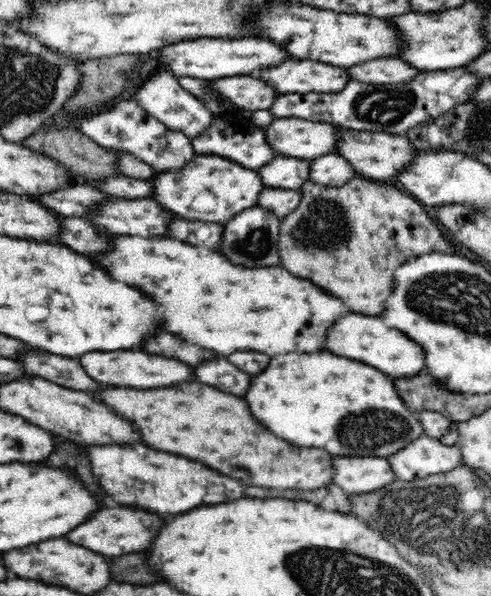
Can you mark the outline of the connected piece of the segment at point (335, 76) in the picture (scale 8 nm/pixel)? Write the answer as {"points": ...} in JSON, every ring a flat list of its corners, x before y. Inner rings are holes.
{"points":[[298,59,272,69,258,69,256,77,270,83,278,95,338,95,354,81,348,69]]}

